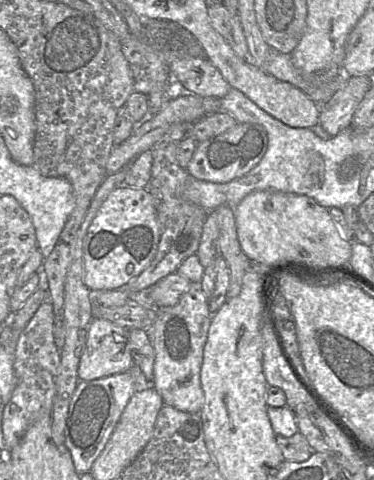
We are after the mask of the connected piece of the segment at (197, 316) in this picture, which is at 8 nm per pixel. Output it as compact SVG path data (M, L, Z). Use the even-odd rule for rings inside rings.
M192 284L192 288L183 294L179 302L171 307L158 308L152 316L152 324L146 329L155 351L153 370L153 387L161 395L164 404L170 405L180 411L198 413L204 404L204 393L201 387L200 372L203 362L203 351L212 319L200 284Z

